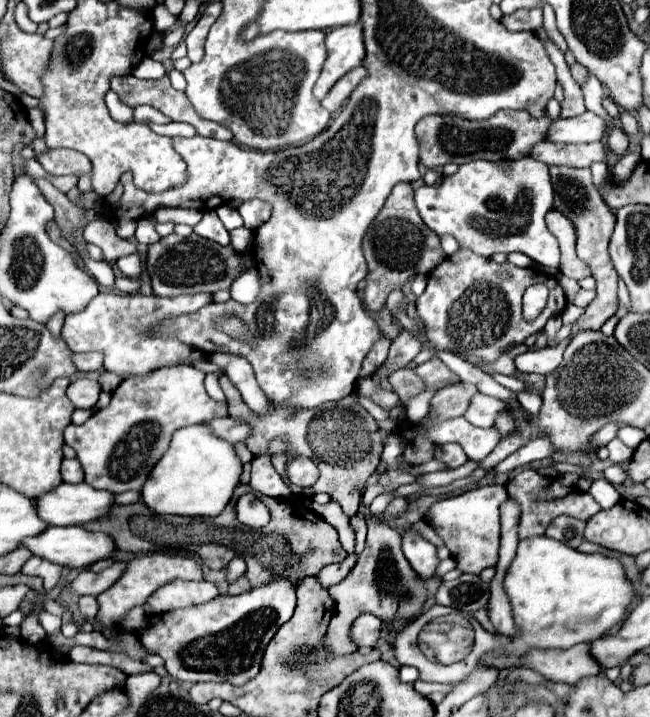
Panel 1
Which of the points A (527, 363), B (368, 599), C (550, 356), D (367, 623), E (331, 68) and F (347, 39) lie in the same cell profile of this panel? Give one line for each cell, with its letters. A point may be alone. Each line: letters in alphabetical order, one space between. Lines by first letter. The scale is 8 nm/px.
A C
B
D
E F

